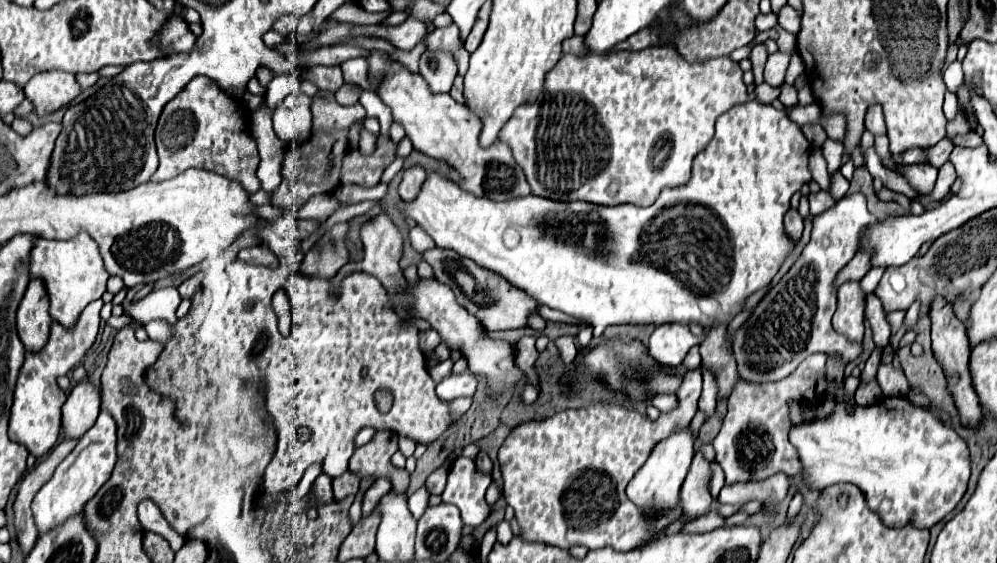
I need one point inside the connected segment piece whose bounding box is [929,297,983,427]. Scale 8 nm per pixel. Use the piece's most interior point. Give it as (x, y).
(950, 345)

